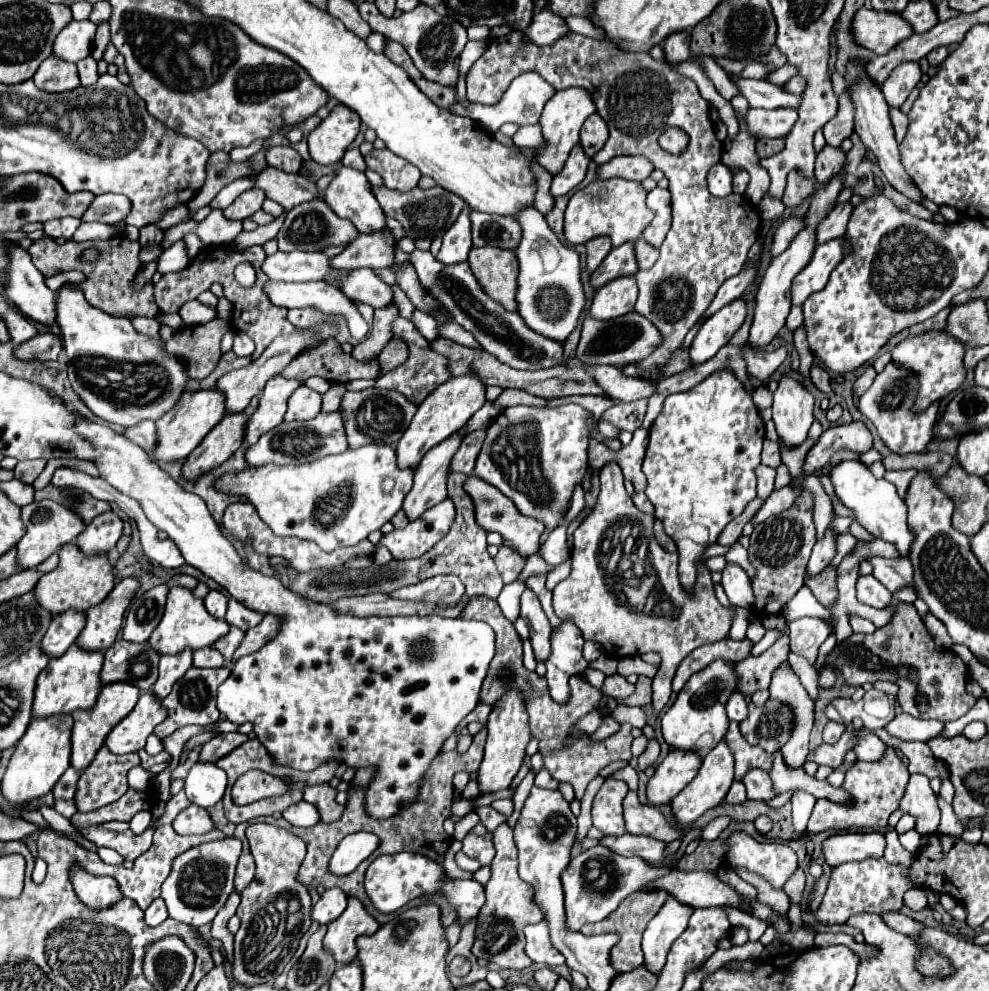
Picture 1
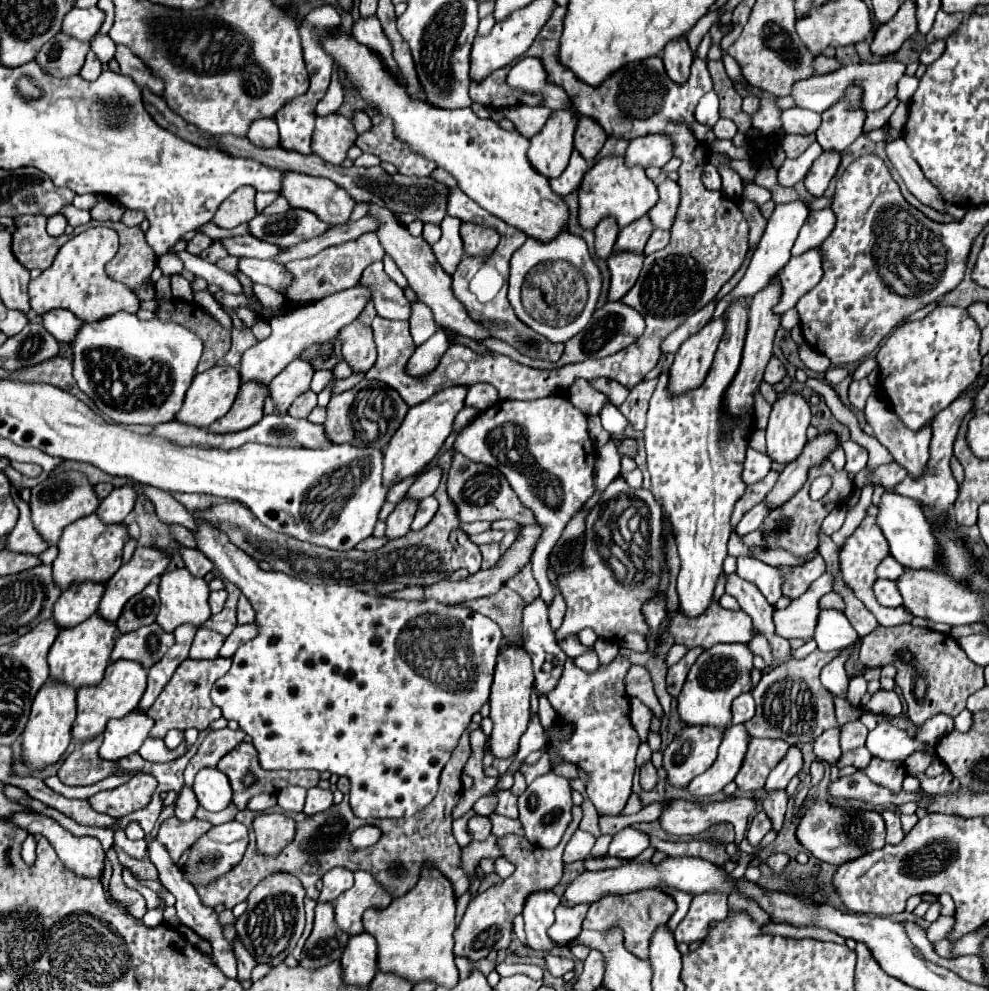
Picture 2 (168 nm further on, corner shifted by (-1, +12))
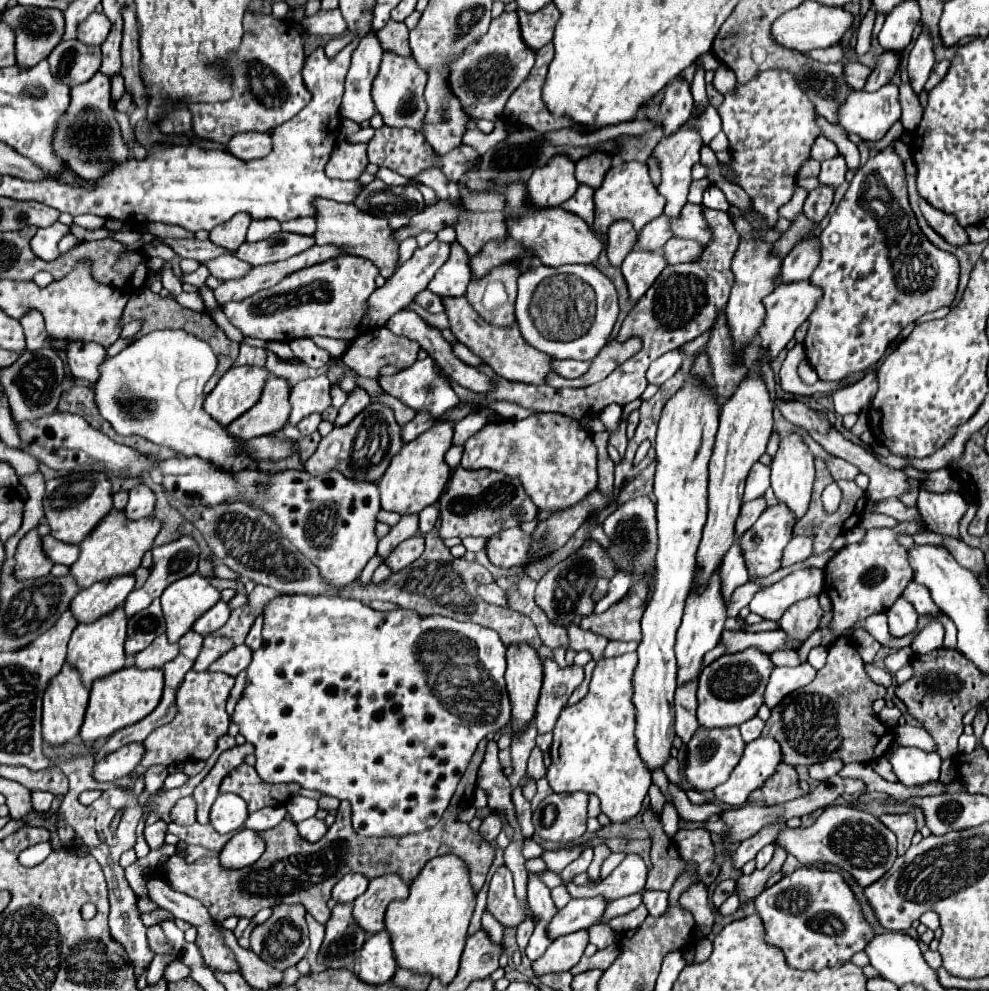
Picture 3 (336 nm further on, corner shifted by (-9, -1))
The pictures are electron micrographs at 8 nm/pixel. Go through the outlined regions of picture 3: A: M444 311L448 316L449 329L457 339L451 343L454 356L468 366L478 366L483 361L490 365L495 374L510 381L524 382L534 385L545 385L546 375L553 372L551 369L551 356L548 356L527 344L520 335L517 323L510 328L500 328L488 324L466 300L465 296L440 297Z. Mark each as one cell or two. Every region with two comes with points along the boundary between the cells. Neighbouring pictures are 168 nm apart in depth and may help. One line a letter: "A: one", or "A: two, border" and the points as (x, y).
A: two, border (457, 339), (470, 350), (483, 360)

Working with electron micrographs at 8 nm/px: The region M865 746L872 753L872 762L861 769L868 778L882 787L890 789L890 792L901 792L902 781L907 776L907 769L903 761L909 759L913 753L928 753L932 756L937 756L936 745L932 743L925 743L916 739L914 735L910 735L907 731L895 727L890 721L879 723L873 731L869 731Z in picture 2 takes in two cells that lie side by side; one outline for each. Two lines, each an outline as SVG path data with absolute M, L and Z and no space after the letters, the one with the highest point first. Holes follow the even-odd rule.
M890 721L879 723L869 731L865 746L873 757L888 761L906 761L913 753L928 753L937 756L936 745L925 743L907 731L895 727Z
M873 757L872 762L861 769L868 778L882 787L890 789L890 792L901 792L902 781L907 776L907 769L901 761L888 761Z

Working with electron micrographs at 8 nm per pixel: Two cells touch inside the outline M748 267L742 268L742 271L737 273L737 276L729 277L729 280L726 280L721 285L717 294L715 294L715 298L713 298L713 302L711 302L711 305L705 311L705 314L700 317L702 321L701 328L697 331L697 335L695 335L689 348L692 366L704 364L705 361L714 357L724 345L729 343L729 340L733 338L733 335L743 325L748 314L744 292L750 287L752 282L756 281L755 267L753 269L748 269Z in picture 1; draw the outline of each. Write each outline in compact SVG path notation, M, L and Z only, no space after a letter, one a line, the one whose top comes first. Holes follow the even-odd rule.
M749 266L742 268L742 271L737 273L737 276L729 277L729 280L726 280L723 285L721 285L717 294L715 294L715 298L713 298L713 302L709 305L705 314L700 317L701 321L712 317L719 309L724 307L724 305L728 305L730 301L744 296L745 290L750 287L752 282L756 281L755 267L753 269L748 269L748 267Z
M741 296L724 305L712 317L702 321L701 328L689 348L692 366L704 364L727 345L743 325L747 314L747 302L744 296Z

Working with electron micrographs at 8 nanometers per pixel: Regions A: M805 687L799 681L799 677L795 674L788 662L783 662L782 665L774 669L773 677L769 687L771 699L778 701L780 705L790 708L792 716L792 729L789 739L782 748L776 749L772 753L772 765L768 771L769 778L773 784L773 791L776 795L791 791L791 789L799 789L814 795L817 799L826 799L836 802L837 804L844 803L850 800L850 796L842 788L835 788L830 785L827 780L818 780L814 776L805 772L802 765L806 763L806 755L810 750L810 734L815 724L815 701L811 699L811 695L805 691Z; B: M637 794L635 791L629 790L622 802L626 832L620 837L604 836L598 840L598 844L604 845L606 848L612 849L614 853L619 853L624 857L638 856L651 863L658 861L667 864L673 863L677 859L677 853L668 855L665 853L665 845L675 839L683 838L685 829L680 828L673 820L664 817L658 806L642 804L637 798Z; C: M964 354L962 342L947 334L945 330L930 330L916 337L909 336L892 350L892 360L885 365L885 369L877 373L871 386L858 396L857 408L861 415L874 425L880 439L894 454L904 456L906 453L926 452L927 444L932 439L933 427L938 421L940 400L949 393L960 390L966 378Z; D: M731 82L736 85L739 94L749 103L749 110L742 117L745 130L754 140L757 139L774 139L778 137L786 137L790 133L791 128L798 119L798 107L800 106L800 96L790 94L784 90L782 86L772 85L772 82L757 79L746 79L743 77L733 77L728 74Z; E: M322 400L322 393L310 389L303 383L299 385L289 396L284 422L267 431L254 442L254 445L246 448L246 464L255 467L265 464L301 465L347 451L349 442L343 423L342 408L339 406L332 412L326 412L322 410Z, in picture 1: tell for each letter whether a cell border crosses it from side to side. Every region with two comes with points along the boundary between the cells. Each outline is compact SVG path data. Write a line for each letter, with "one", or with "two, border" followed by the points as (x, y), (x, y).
A: two, border (782, 748), (784, 760), (789, 765), (802, 766)
B: two, border (626, 832), (631, 832), (634, 835), (652, 836), (665, 844)
C: two, border (892, 359), (917, 377), (915, 410), (939, 400)
D: two, border (749, 106), (762, 108), (794, 107), (796, 109)
E: two, border (322, 410), (311, 418), (284, 422)

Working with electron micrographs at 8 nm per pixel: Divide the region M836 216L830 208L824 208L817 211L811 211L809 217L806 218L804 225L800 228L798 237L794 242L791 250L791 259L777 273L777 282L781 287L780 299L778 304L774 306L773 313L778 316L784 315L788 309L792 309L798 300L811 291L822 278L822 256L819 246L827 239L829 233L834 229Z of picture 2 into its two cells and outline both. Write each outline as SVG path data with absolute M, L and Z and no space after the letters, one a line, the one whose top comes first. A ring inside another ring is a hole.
M830 208L811 211L791 250L791 256L799 256L806 251L817 249L834 229L836 216Z
M819 248L806 251L799 256L791 256L776 276L781 294L773 313L781 316L788 309L792 309L803 295L816 287L822 274L822 256Z

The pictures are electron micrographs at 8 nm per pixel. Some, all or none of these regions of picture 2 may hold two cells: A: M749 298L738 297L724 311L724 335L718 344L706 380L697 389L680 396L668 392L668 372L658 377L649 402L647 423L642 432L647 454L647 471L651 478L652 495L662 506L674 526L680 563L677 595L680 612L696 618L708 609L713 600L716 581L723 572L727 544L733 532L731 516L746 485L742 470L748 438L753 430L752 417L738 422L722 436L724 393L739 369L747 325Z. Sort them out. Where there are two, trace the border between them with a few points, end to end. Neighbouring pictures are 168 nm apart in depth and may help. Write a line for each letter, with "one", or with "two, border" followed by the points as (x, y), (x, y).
A: one

